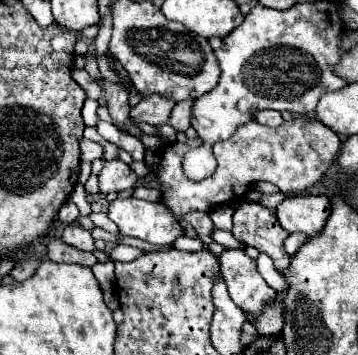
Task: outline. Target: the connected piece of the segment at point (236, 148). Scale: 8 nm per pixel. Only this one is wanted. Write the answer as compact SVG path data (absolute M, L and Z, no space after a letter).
M294 116L292 120L282 122L278 128L262 126L256 120L250 120L242 124L228 140L216 142L212 146L214 156L218 160L218 168L210 178L202 182L192 182L182 172L184 152L196 146L202 146L202 138L186 140L184 144L180 142L168 144L158 154L160 162L154 168L158 182L164 186L162 204L180 222L180 226L184 228L184 236L190 236L190 238L200 238L200 236L186 220L182 220L184 214L192 210L210 212L216 206L238 202L254 182L260 182L260 180L272 182L280 188L280 192L288 196L300 194L302 190L310 188L314 182L322 178L322 174L336 160L340 152L340 138L334 130L330 130L328 126L320 124L316 118L310 118L310 116Z

